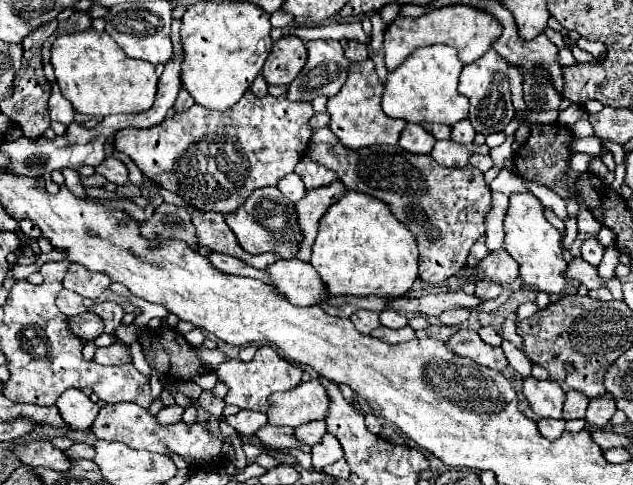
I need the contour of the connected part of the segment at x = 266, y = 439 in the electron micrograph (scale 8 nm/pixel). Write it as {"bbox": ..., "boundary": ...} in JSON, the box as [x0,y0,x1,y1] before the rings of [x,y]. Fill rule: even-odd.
{"bbox":[257,425,311,453],"boundary":[[[265,425],[257,431],[257,437],[273,449],[301,449],[305,453],[311,453],[311,445],[305,445],[301,441],[297,441],[295,437],[295,429],[287,429],[287,427],[273,427],[273,425]]]}

